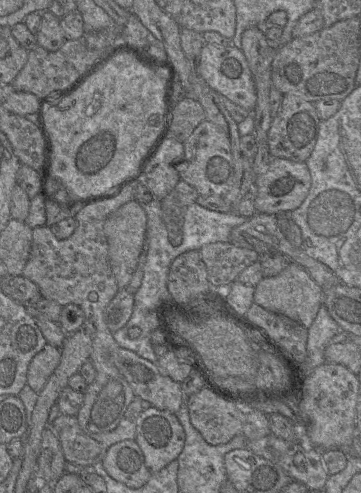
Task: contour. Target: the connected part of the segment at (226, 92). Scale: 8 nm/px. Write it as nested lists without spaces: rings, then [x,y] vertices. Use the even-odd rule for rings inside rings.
[[[205,43],[201,49],[197,69],[199,75],[214,91],[249,112],[254,110],[257,101],[255,82],[242,49],[232,44],[218,46]]]

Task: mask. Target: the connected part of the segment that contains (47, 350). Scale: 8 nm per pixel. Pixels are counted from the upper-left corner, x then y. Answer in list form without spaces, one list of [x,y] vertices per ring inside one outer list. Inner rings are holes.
[[[47,343],[29,363],[27,385],[39,394],[59,365],[60,359],[60,349]]]

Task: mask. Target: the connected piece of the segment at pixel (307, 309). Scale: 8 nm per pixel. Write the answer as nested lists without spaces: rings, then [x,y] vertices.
[[[289,262],[287,267],[278,275],[262,278],[255,286],[253,302],[266,310],[282,314],[308,329],[321,305],[323,305],[323,289],[304,268],[296,263]]]

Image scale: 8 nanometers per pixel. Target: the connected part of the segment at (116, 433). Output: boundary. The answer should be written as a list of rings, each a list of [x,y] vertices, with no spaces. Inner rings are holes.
[[[134,396],[118,426],[114,430],[105,433],[88,434],[81,429],[76,416],[60,414],[51,426],[60,441],[66,462],[91,470],[95,464],[102,463],[109,447],[124,440],[135,440],[137,419],[144,410],[142,401],[143,399],[140,397]]]

